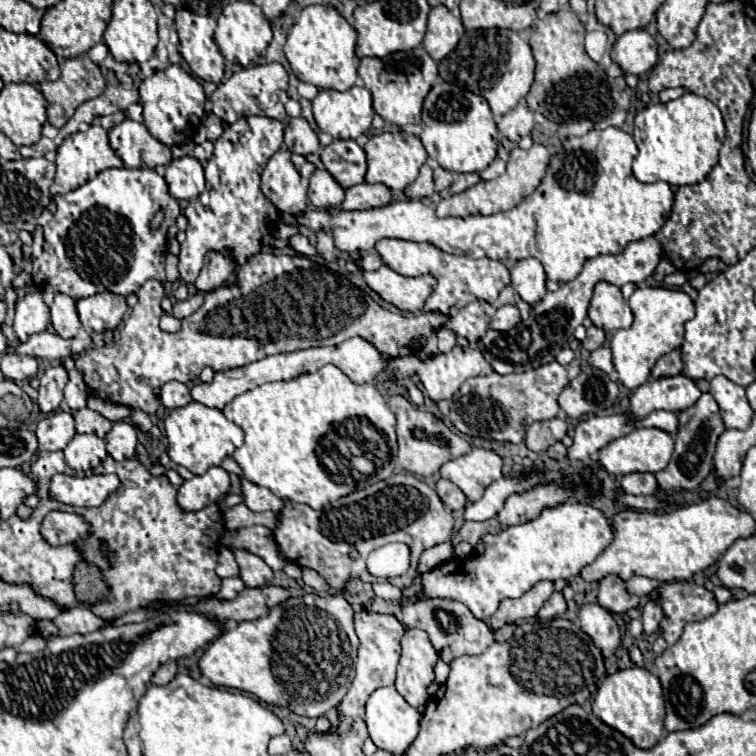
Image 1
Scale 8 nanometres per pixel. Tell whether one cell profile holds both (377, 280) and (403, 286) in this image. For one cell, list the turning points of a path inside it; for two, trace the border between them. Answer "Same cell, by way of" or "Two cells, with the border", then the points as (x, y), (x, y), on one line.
Same cell, by way of (396, 286)

